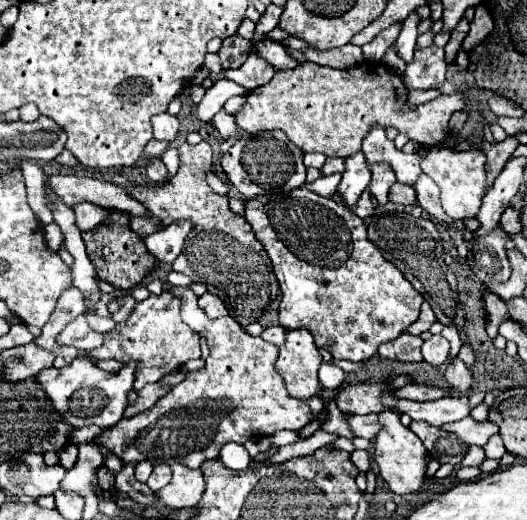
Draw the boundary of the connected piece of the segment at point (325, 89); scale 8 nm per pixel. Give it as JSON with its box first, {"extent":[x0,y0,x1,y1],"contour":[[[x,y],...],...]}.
{"extent":[235,61,467,157],"contour":[[[363,61],[361,65],[355,65],[343,71],[315,65],[315,63],[305,63],[289,71],[277,71],[267,85],[261,85],[249,91],[243,107],[235,113],[235,121],[243,131],[251,135],[261,133],[261,131],[281,129],[303,153],[319,151],[327,157],[349,157],[361,151],[361,141],[369,133],[371,125],[381,125],[385,129],[391,125],[397,131],[407,133],[409,139],[421,147],[441,145],[449,135],[449,125],[447,125],[449,117],[455,111],[463,111],[465,105],[467,103],[463,99],[463,93],[457,91],[453,95],[439,95],[437,99],[411,109],[407,105],[407,87],[403,85],[403,79],[399,75],[393,75],[385,65],[379,65],[379,63]]]}

